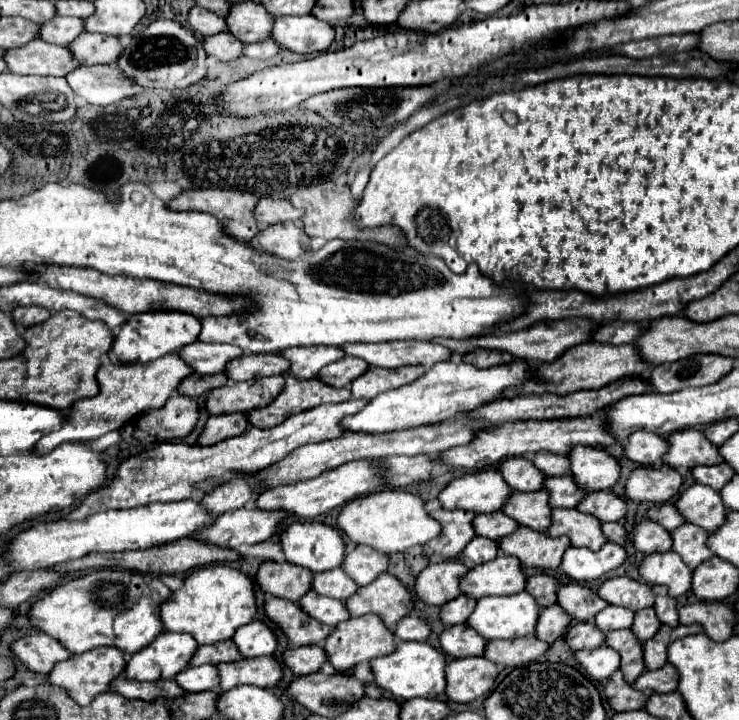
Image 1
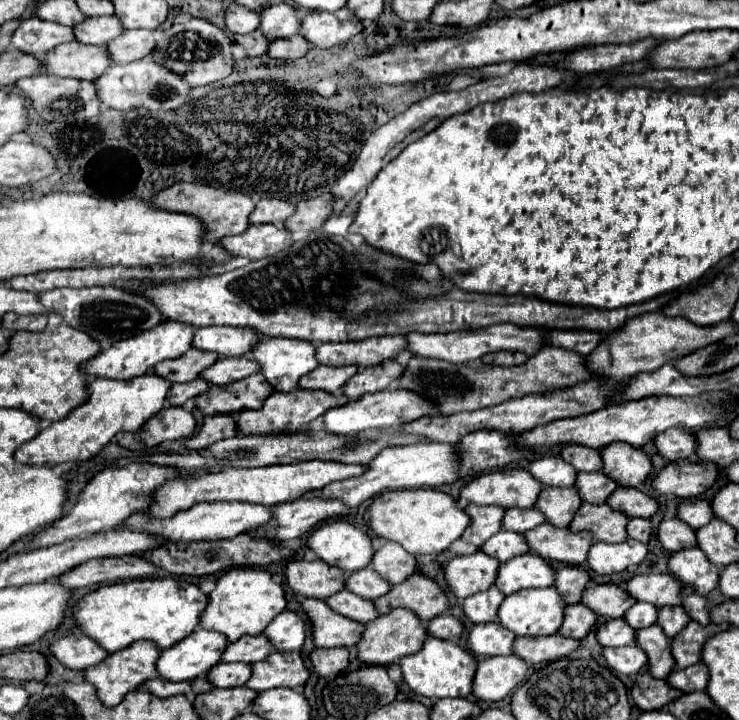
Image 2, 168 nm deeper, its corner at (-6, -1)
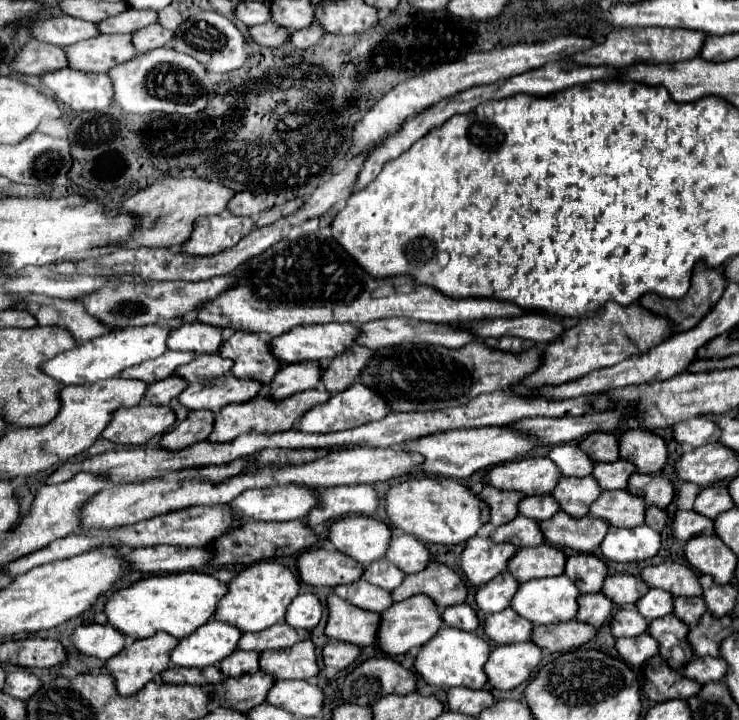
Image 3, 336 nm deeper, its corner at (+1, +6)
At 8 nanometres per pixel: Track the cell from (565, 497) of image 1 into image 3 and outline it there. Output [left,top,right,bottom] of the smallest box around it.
[593,460,635,490]

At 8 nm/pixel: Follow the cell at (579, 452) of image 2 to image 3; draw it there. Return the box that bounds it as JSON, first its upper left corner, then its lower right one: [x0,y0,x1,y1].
[581,432,619,462]

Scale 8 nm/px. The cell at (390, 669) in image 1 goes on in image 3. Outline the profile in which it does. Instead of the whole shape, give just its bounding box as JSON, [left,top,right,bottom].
[415,626,491,688]

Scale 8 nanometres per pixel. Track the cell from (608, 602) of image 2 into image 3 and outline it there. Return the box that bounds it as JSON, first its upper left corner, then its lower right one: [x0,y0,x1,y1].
[603,574,649,606]

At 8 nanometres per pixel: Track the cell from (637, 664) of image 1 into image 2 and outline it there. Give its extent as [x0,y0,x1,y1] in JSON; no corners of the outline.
[636,625,674,679]

